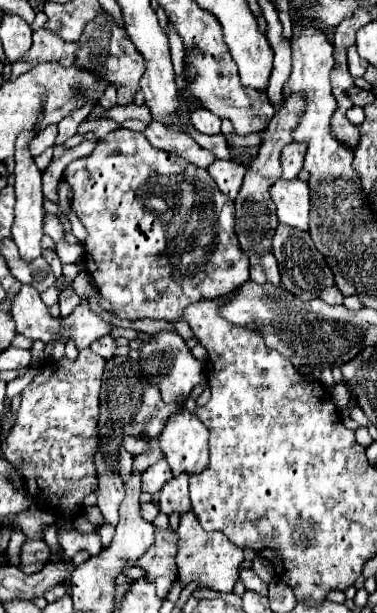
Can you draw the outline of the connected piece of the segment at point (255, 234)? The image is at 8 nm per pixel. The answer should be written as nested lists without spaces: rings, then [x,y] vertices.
[[[291,95],[283,101],[283,107],[275,113],[275,117],[271,119],[269,127],[263,133],[263,143],[259,145],[257,157],[251,161],[247,173],[245,173],[245,181],[241,185],[241,191],[235,199],[235,209],[237,209],[237,219],[235,219],[235,233],[239,239],[241,249],[247,255],[257,255],[257,253],[267,253],[271,251],[271,241],[275,235],[275,229],[279,225],[277,215],[275,215],[275,203],[269,197],[269,189],[273,185],[275,179],[281,177],[281,151],[285,145],[293,143],[293,129],[299,125],[299,117],[305,111],[305,99],[301,95]]]

